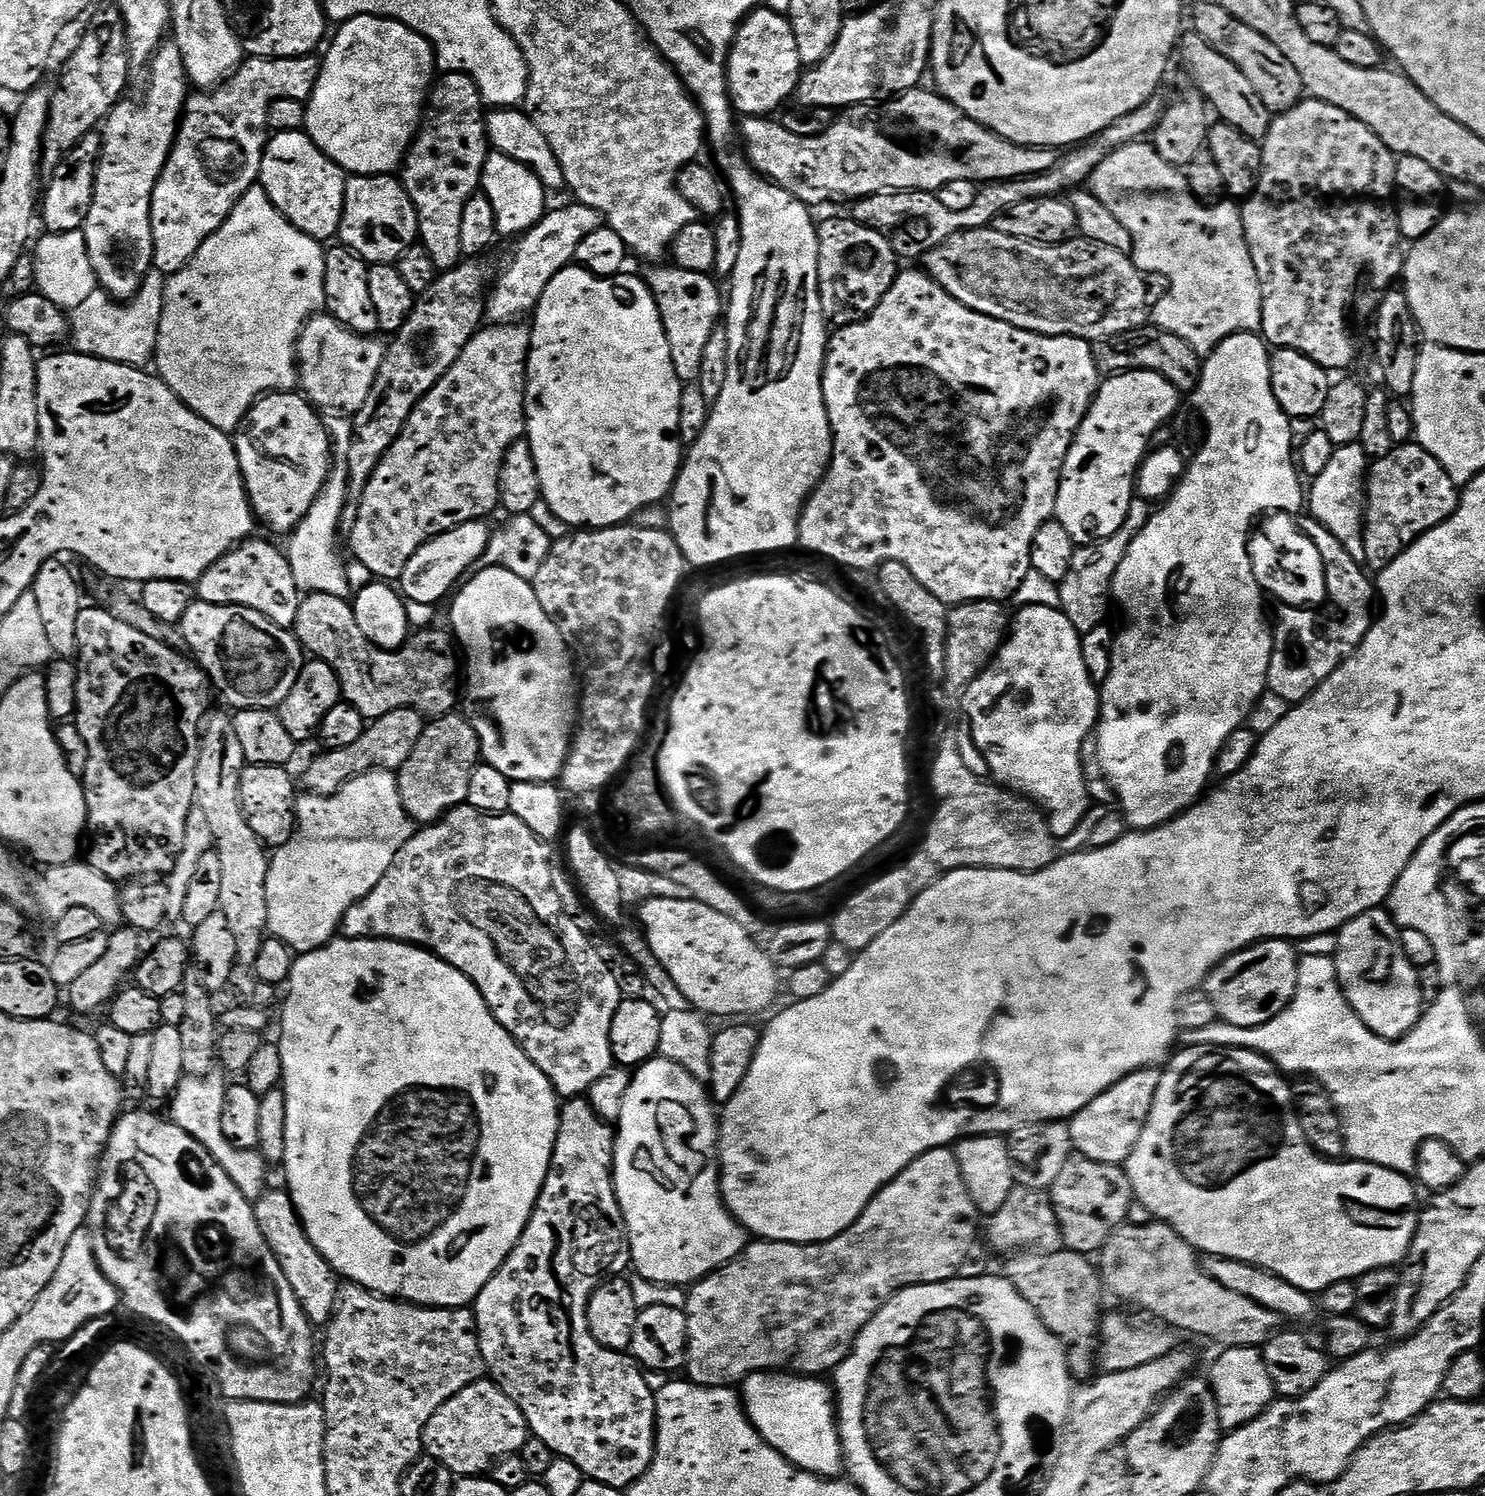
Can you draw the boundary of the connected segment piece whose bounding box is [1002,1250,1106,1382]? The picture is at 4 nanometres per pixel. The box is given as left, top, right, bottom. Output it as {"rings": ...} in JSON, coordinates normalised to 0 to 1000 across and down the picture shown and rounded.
{"rings":[[[687,836],[679,841],[679,846],[675,848],[675,852],[681,858],[683,862],[686,862],[686,865],[688,865],[688,868],[696,873],[704,886],[714,894],[719,905],[719,915],[722,916],[723,920],[727,924],[732,923],[739,914],[737,907],[741,897],[741,883],[745,879],[744,875],[741,875],[745,862],[739,846],[736,843],[735,845],[733,843],[735,842],[731,838],[719,836]]]}

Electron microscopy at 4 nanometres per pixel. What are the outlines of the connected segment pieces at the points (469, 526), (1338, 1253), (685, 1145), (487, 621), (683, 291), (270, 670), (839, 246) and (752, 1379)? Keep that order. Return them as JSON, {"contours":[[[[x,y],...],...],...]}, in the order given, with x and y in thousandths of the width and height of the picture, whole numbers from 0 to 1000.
{"contours":[[[[317,348],[286,363],[281,370],[276,373],[273,380],[269,384],[268,393],[270,398],[275,403],[283,405],[290,405],[296,402],[300,398],[300,400],[313,381],[326,370],[331,358],[330,353],[327,351],[327,348]]],[[[797,701],[793,703],[783,715],[780,731],[777,731],[777,739],[772,747],[769,761],[766,761],[766,766],[764,766],[758,779],[762,791],[763,800],[769,806],[772,806],[780,818],[787,818],[802,834],[805,835],[806,838],[831,841],[852,848],[878,864],[888,865],[898,860],[898,857],[904,856],[912,857],[923,849],[945,846],[954,824],[954,792],[949,787],[933,779],[910,774],[896,775],[884,768],[875,752],[875,744],[873,742],[871,728],[869,725],[867,727],[864,721],[865,721],[863,715],[860,714],[857,709],[848,703],[844,703],[842,701]]],[[[446,705],[430,712],[426,717],[426,725],[422,729],[422,734],[419,734],[419,745],[414,755],[415,767],[412,769],[412,789],[415,793],[416,806],[420,812],[420,819],[423,823],[423,836],[426,838],[425,847],[434,856],[439,858],[461,858],[465,860],[469,856],[484,849],[487,845],[491,845],[495,840],[499,840],[505,831],[505,825],[498,817],[493,814],[488,805],[488,801],[485,798],[485,777],[484,775],[484,765],[485,755],[484,753],[484,743],[477,728],[469,720],[469,717],[465,714],[461,714],[454,709],[450,709]]],[[[339,380],[325,381],[304,401],[304,422],[311,434],[312,441],[312,439],[315,441],[316,481],[322,491],[325,510],[341,517],[345,524],[376,522],[377,516],[382,508],[382,502],[385,500],[387,485],[389,481],[389,457],[385,455],[387,441],[376,418],[373,418],[368,408],[365,408],[365,402],[362,402],[358,390]]],[[[447,178],[437,178],[439,180],[437,180],[436,184],[435,184],[435,189],[439,195],[439,199],[444,208],[446,218],[448,221],[448,226],[451,229],[451,239],[454,242],[454,247],[459,255],[468,255],[470,253],[470,247],[473,245],[475,228],[478,226],[478,223],[481,223],[481,221],[486,214],[486,195],[485,198],[485,193],[481,190],[483,188],[476,182],[459,180],[455,178],[444,178]]],[[[133,400],[121,414],[120,422],[124,424],[127,433],[126,435],[131,439],[131,443],[137,447],[142,459],[145,462],[146,460],[151,465],[152,469],[157,471],[157,474],[159,475],[163,473],[188,474],[193,464],[195,464],[195,461],[198,459],[198,456],[201,456],[202,446],[206,443],[206,439],[202,432],[202,429],[195,420],[187,418],[174,408],[168,408],[166,405],[142,404]]],[[[573,146],[555,148],[553,146],[549,156],[551,156],[551,191],[556,215],[561,220],[564,220],[582,214],[590,207],[591,202],[597,199],[597,194],[599,194],[599,191],[603,188],[605,181],[603,168],[599,164],[599,162],[594,159],[594,156]]],[[[530,916],[508,917],[500,924],[500,938],[512,961],[531,977],[548,987],[563,988],[570,981],[568,967],[566,963],[563,934],[561,928],[555,924]]]]}

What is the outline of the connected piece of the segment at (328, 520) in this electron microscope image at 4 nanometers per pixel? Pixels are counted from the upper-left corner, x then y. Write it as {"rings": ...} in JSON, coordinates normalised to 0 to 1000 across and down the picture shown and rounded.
{"rings":[[[225,277],[221,281],[221,291],[224,295],[224,316],[219,322],[215,332],[209,338],[206,346],[195,358],[193,371],[195,376],[196,384],[200,394],[203,397],[220,396],[226,399],[235,400],[237,397],[234,384],[230,373],[226,371],[226,365],[229,360],[230,344],[234,334],[235,302],[237,292],[237,282],[232,277]]]}

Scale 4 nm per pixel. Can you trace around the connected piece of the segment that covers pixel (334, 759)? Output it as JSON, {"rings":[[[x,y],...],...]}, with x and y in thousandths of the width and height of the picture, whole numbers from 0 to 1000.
{"rings":[[[277,473],[263,475],[263,477],[257,477],[257,480],[250,482],[246,486],[244,493],[236,499],[216,502],[213,508],[207,511],[205,516],[205,524],[211,532],[224,532],[233,523],[251,515],[268,515],[279,504],[279,499],[281,499],[281,493],[286,490],[286,479]]]}

